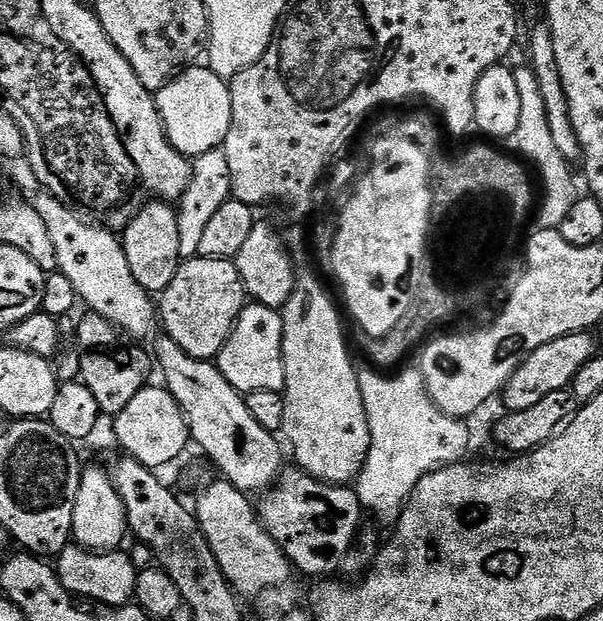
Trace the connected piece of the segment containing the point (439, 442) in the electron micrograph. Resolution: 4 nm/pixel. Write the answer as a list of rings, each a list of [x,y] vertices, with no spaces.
[[[370,370],[359,371],[359,388],[361,401],[365,405],[365,417],[369,421],[371,444],[353,490],[359,498],[360,507],[370,514],[372,511],[381,522],[394,525],[398,523],[403,506],[421,477],[439,467],[468,458],[471,431],[464,420],[449,417],[449,413],[441,413],[441,409],[433,405],[419,370],[400,370],[398,373]]]

